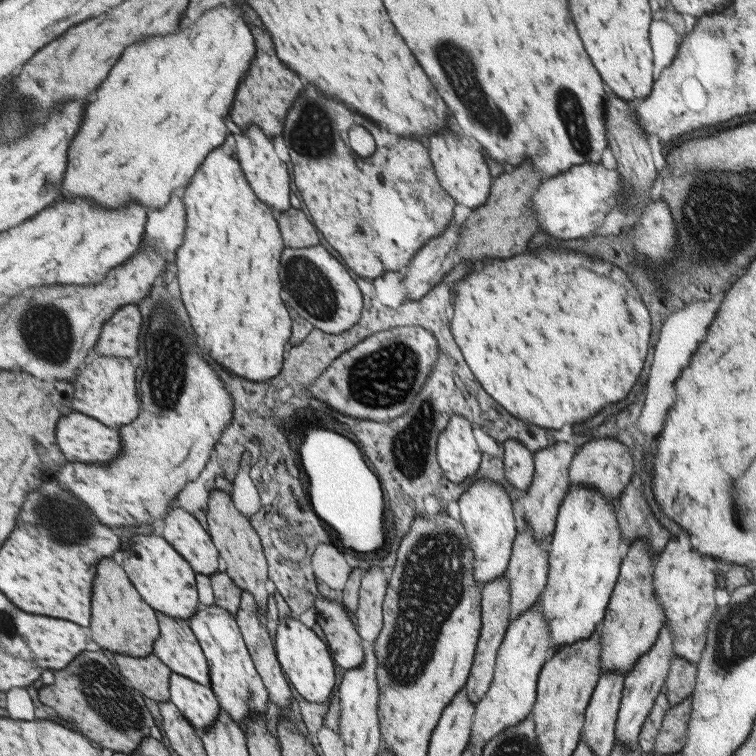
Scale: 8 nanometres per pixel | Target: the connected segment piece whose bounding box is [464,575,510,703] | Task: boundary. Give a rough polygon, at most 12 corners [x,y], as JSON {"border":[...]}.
{"border":[[509,581],[481,585],[481,628],[467,698],[476,703],[493,680],[510,618]]}

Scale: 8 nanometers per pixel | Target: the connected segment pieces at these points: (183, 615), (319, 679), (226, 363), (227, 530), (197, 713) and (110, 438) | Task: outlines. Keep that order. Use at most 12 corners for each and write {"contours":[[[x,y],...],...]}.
{"contours":[[[133,534],[123,566],[158,612],[189,620],[190,564],[162,536]],[[291,614],[278,619],[276,654],[307,702],[335,686],[327,646]],[[237,158],[180,192],[174,262],[201,350],[280,373],[283,250]],[[219,489],[208,493],[207,536],[223,570],[262,607],[267,562],[259,536]],[[172,674],[169,702],[197,735],[220,714],[208,686]],[[81,412],[57,438],[71,462],[103,464],[123,450],[117,430]]]}

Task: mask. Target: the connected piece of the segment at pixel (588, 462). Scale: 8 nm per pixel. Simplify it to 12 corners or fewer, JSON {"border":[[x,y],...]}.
{"border":[[589,438],[569,464],[571,485],[598,490],[611,504],[633,472],[629,448]]}

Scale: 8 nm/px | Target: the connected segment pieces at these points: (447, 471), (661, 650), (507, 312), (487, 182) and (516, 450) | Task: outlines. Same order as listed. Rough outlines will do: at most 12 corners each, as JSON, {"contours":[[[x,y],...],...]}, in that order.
{"contours":[[[451,415],[437,438],[437,464],[469,482],[481,450],[467,419]],[[664,625],[652,648],[624,674],[617,745],[637,746],[643,720],[674,657]],[[541,246],[456,282],[453,338],[508,414],[623,400],[649,314],[611,262]],[[447,128],[423,142],[437,182],[467,208],[492,185],[481,150]],[[515,439],[501,447],[504,479],[521,494],[535,473],[533,453]]]}

